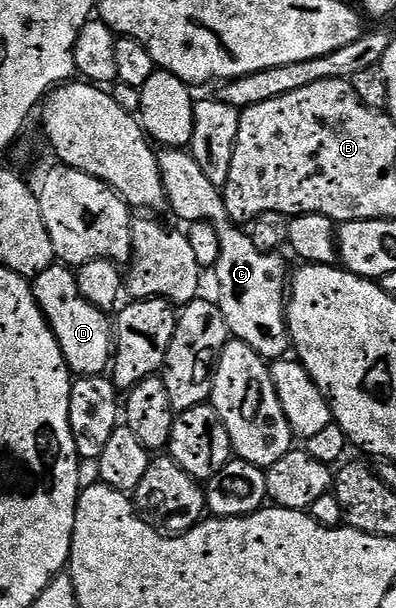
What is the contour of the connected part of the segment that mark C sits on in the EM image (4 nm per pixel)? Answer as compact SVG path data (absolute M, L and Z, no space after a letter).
M158 150L157 164L163 177L168 210L173 210L177 215L185 215L186 224L208 221L217 230L221 255L215 266L218 295L216 298L229 326L230 336L251 345L251 349L255 349L255 353L259 353L267 361L286 358L291 340L285 322L285 263L280 259L280 254L261 250L248 234L245 236L241 232L242 228L235 225L227 213L224 194L199 169L195 157L188 150Z

